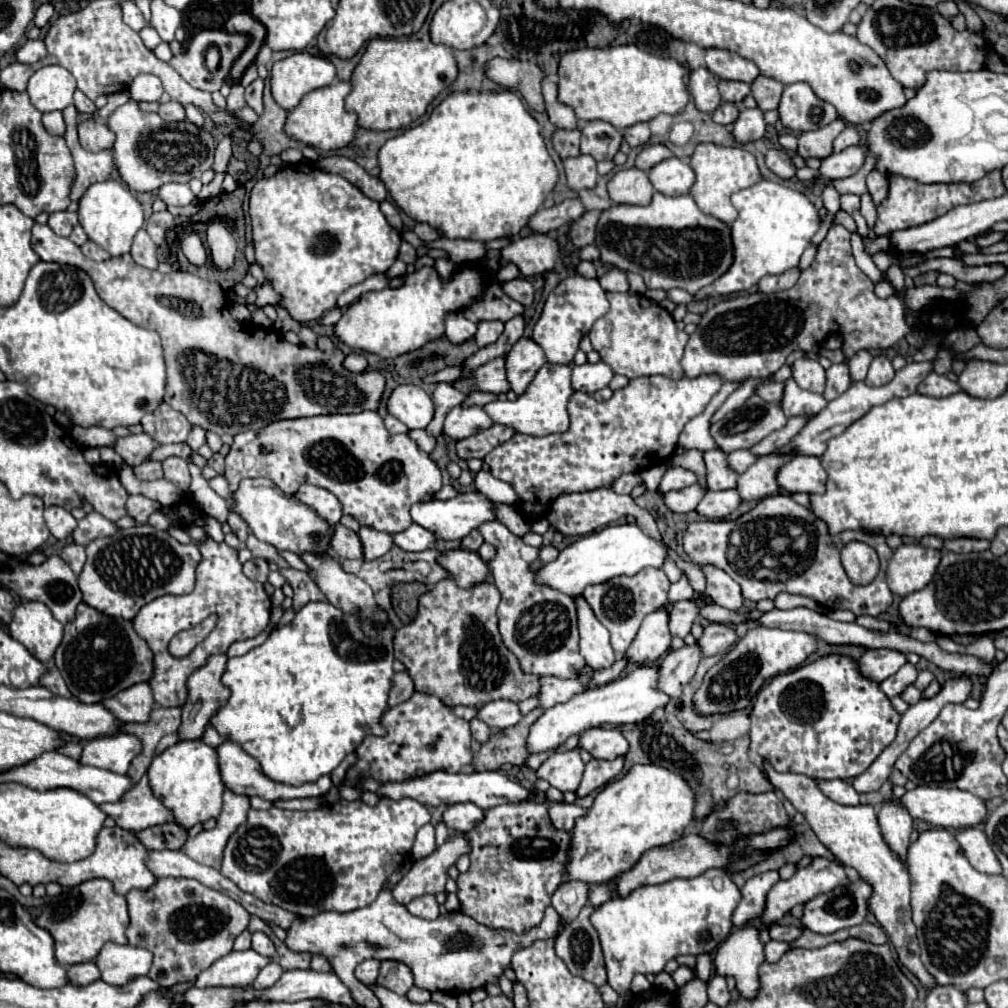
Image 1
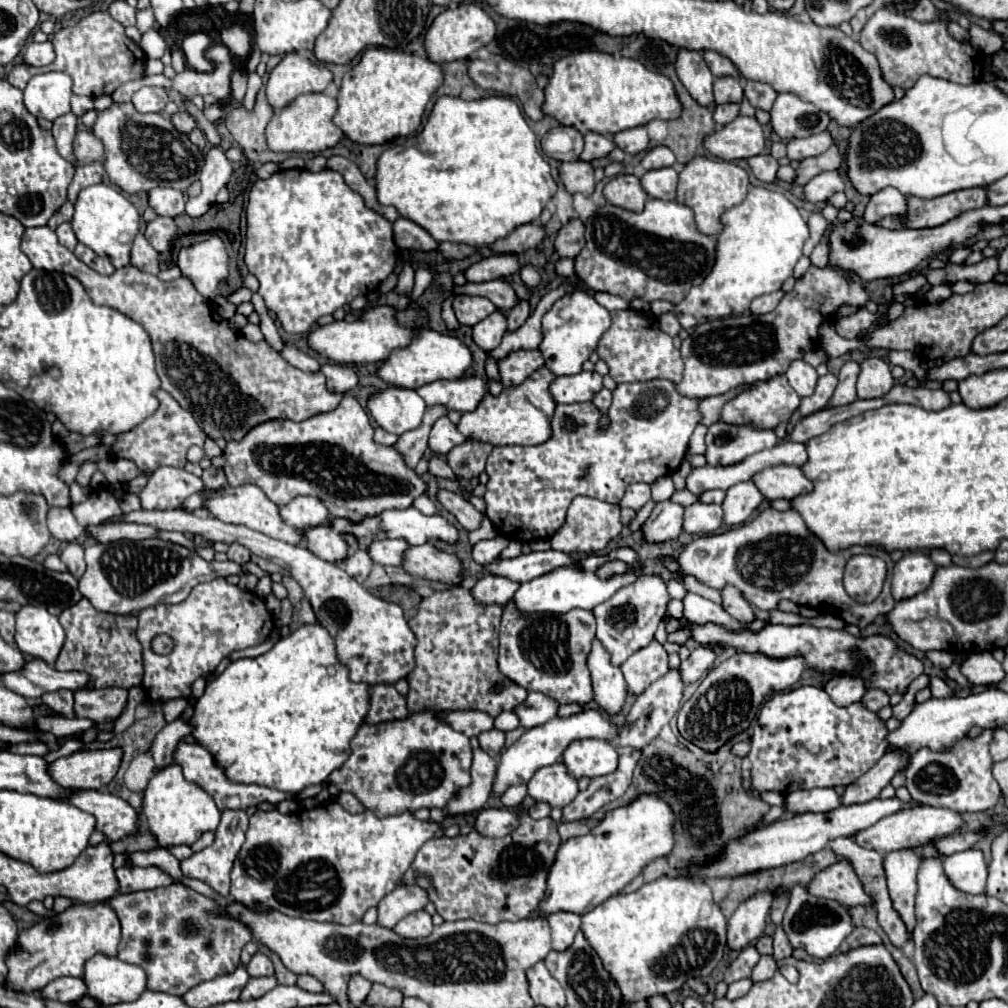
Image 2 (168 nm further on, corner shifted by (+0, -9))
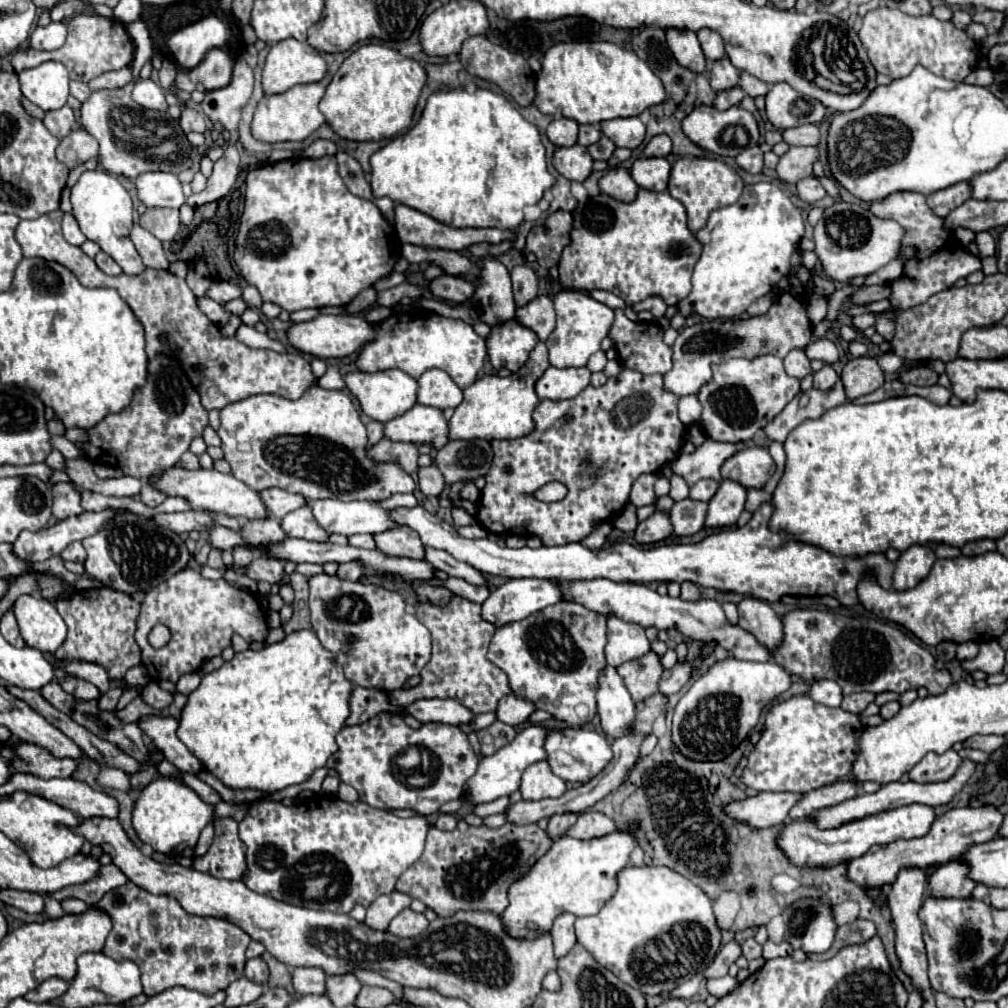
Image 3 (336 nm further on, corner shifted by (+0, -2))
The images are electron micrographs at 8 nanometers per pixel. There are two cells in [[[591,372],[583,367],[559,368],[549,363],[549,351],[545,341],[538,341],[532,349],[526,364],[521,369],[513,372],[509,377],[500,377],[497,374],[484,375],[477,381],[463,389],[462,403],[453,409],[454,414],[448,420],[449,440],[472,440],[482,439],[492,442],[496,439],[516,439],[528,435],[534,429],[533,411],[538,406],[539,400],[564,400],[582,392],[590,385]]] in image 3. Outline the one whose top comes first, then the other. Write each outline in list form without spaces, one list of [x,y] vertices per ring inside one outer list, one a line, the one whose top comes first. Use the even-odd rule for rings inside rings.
[[[538,341],[526,364],[509,377],[490,374],[478,378],[463,389],[462,403],[453,409],[454,414],[448,420],[449,440],[482,439],[492,442],[528,435],[534,429],[533,411],[539,403],[535,383],[550,366],[545,341]]]
[[[550,366],[535,383],[536,395],[539,400],[572,399],[590,385],[590,379],[591,372],[585,366],[576,368]]]

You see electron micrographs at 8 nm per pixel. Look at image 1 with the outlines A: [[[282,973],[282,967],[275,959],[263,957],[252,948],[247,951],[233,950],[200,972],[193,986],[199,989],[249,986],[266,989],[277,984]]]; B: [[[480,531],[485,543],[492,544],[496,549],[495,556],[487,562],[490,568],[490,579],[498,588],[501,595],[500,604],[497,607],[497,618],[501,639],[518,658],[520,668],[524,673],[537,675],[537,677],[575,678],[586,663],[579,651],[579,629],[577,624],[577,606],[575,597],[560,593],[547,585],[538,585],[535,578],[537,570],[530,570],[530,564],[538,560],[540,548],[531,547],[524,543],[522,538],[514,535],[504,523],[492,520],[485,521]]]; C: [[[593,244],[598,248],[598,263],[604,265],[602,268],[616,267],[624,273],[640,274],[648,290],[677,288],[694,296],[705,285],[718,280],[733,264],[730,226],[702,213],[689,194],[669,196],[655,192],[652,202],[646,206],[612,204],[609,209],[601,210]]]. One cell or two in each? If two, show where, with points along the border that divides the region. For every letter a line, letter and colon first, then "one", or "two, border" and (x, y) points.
A: two, border (274, 959), (257, 973), (251, 985)
B: one
C: one

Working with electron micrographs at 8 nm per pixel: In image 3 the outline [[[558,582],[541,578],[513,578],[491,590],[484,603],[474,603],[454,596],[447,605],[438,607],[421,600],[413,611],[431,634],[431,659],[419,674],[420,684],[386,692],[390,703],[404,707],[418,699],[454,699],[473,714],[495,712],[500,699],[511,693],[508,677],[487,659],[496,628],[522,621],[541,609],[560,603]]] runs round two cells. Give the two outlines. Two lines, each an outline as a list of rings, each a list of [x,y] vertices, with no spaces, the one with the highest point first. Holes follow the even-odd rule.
[[[513,578],[506,581],[502,586],[491,590],[490,595],[481,604],[481,617],[483,622],[488,622],[491,626],[499,628],[522,621],[541,609],[560,603],[562,601],[562,591],[558,582],[551,579],[541,578]]]
[[[454,596],[447,605],[438,607],[421,600],[413,609],[415,617],[431,634],[431,659],[419,674],[420,684],[386,692],[390,703],[404,707],[418,699],[454,699],[473,714],[495,712],[500,699],[511,693],[508,677],[487,659],[496,627],[483,622],[481,604]]]

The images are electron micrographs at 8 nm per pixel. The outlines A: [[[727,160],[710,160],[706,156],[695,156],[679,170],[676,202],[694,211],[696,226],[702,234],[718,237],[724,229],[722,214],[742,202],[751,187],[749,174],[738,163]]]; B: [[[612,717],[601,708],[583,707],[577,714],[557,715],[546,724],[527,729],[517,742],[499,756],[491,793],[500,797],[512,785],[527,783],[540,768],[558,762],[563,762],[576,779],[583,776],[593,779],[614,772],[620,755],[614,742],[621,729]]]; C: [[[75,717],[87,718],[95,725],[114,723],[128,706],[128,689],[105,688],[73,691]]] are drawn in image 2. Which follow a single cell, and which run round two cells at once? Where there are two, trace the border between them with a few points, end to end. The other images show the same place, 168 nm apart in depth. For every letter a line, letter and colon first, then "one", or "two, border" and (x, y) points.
A: one
B: two, border (613, 742), (601, 738), (577, 739), (565, 748), (561, 761)
C: one

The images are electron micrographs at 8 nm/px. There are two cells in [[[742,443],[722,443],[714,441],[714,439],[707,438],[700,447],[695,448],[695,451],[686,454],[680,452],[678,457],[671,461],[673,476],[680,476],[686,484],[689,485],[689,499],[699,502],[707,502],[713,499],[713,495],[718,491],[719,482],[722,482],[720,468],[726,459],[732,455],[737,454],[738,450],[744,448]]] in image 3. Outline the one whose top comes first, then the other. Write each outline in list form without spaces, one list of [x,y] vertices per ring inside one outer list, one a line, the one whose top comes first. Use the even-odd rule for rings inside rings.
[[[707,438],[695,451],[686,454],[680,452],[671,461],[673,476],[680,476],[689,487],[693,487],[701,479],[713,479],[722,482],[720,468],[726,459],[744,448],[742,443],[722,443]]]
[[[701,479],[690,487],[689,499],[699,502],[707,502],[713,499],[713,495],[718,491],[719,481],[713,479]]]

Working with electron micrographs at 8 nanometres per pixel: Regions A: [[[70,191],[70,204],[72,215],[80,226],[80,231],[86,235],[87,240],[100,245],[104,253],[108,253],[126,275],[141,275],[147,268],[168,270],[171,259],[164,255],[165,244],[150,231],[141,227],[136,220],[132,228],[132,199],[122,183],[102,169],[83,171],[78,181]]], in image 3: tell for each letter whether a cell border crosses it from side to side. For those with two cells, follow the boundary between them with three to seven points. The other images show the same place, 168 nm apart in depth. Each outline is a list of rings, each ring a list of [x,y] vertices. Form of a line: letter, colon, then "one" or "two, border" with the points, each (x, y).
A: two, border (132, 228), (129, 237), (146, 268)

